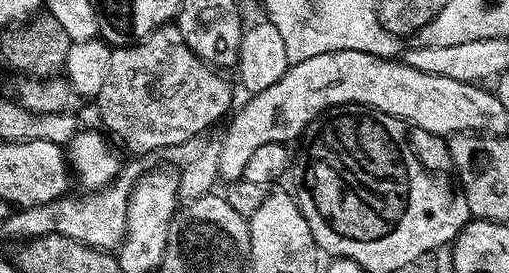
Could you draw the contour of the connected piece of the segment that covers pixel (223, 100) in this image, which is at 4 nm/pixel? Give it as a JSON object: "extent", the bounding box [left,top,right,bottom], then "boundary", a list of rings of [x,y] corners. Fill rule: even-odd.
{"extent":[94,23,233,155],"boundary":[[[169,23],[156,29],[146,40],[139,41],[137,45],[113,48],[110,68],[106,80],[102,82],[102,91],[94,99],[94,105],[100,108],[100,121],[105,125],[103,128],[121,146],[124,144],[132,155],[156,153],[159,149],[172,151],[178,145],[196,141],[199,133],[206,132],[215,121],[223,122],[229,116],[233,108],[232,89],[224,77],[227,76],[223,72],[213,69],[211,65],[198,59],[194,51],[190,51],[190,47],[185,43],[180,30],[175,24]]]}

